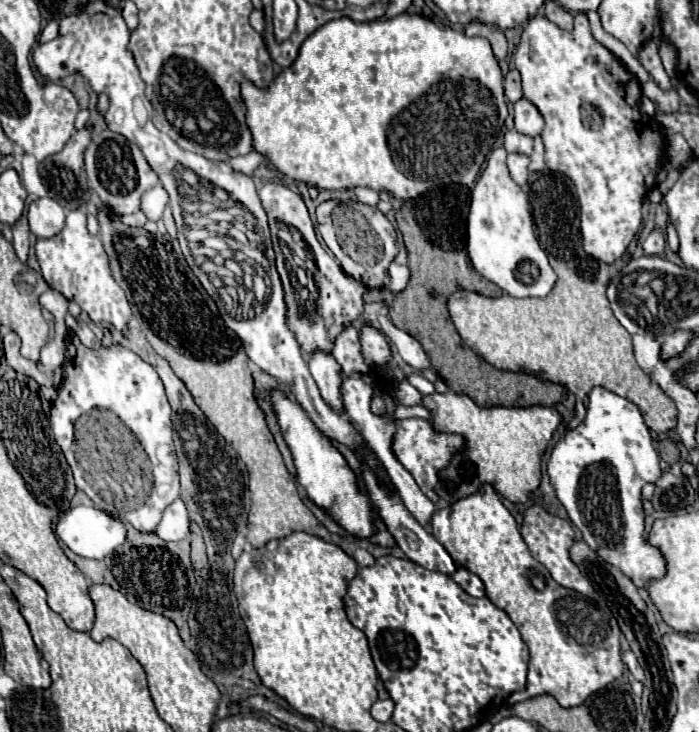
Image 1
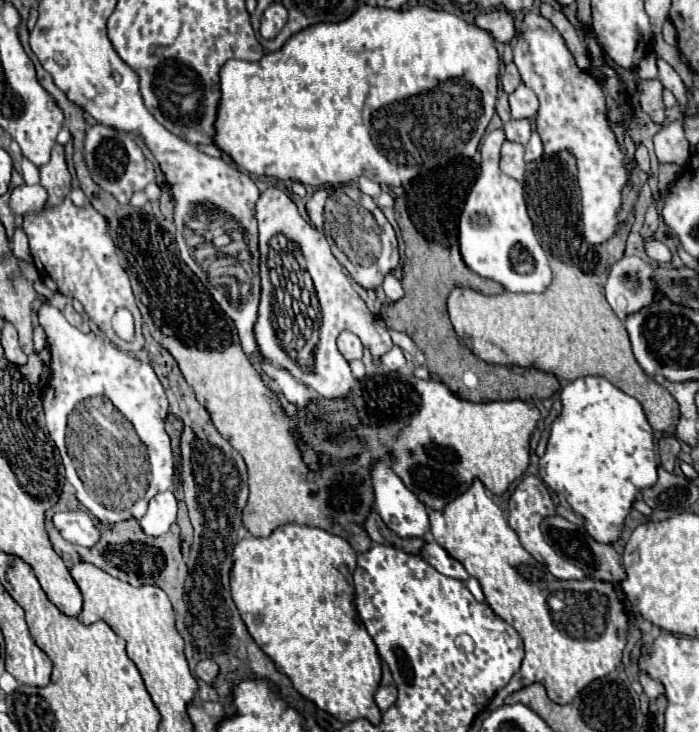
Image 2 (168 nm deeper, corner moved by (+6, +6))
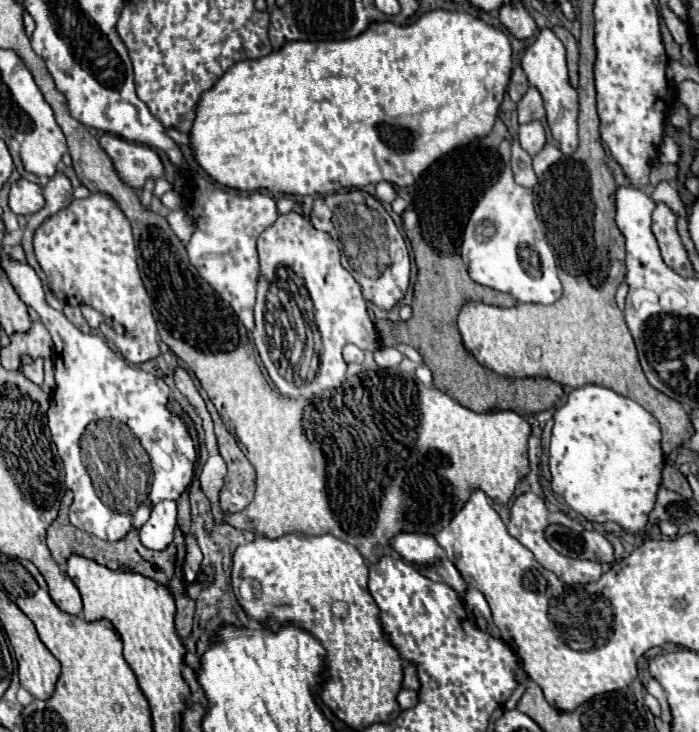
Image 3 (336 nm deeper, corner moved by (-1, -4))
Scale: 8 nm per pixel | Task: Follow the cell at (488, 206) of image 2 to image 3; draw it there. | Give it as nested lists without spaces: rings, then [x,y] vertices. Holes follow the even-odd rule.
[[[509,140],[499,146],[503,172],[475,206],[461,244],[461,258],[473,282],[511,294],[517,302],[553,304],[561,296],[555,256],[533,210],[533,192],[513,180],[509,168]]]

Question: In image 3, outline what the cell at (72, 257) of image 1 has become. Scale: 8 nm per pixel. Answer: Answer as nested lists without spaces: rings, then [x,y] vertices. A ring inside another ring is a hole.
[[[107,194],[73,200],[35,230],[33,246],[49,288],[59,300],[71,306],[93,306],[105,318],[113,318],[127,328],[127,334],[119,336],[107,322],[101,322],[101,332],[129,362],[141,364],[159,356],[157,326],[149,308],[149,294],[139,276],[131,226],[115,200]]]

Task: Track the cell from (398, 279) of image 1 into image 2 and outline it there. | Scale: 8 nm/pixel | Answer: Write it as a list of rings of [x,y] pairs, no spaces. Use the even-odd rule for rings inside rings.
[[[388,274],[386,278],[384,278],[384,284],[382,284],[382,288],[384,288],[384,292],[386,292],[386,296],[392,300],[392,302],[396,302],[396,300],[400,300],[402,296],[404,296],[404,290],[402,290],[402,284],[392,276],[392,274]]]

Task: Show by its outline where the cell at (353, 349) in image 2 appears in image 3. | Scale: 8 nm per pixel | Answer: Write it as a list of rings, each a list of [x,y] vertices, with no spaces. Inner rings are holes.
[[[347,344],[343,348],[343,358],[345,362],[363,362],[363,350],[357,348],[355,344]]]

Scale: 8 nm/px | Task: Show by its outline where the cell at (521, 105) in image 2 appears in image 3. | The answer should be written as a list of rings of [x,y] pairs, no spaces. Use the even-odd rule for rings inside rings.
[[[529,88],[527,94],[517,102],[517,112],[519,112],[519,124],[527,124],[533,120],[545,118],[543,100],[541,100],[541,94],[537,88]]]

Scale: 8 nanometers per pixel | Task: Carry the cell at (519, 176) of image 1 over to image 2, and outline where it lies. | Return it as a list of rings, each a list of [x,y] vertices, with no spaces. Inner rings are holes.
[[[504,140],[502,144],[502,160],[500,160],[500,170],[504,174],[508,174],[510,178],[522,182],[524,180],[524,170],[526,170],[526,162],[524,162],[524,146]]]

